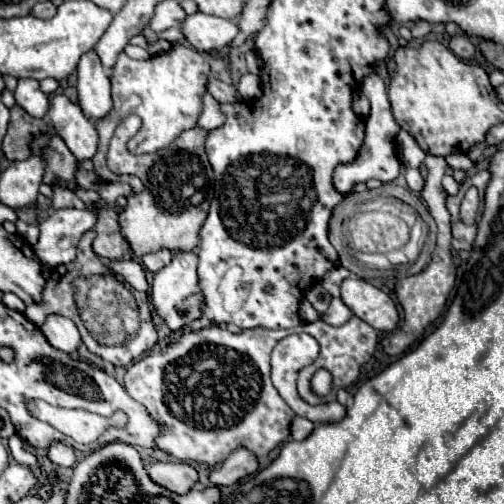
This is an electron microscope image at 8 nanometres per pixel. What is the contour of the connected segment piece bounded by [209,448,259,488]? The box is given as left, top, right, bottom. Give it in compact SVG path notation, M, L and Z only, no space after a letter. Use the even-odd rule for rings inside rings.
M245 448L235 450L223 464L221 468L213 470L209 474L209 482L213 486L231 486L239 482L241 478L247 478L259 470L259 460Z

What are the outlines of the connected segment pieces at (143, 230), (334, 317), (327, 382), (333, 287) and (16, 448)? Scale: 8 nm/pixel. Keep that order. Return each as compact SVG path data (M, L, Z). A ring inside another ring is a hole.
M137 116L125 118L111 140L107 152L107 166L115 174L135 174L145 184L141 194L133 194L127 200L125 210L119 214L121 232L131 244L131 250L137 256L157 252L167 248L175 250L195 250L199 246L199 230L207 218L209 204L213 200L213 168L205 154L207 130L195 126L185 130L169 148L153 154L131 154L127 150L127 142L141 128L141 120Z
M333 298L329 308L319 316L321 320L325 320L327 324L333 324L333 326L341 326L345 324L349 318L353 316L353 312L343 304L341 298Z
M317 370L315 376L313 376L313 380L311 380L311 384L313 384L313 390L317 394L325 396L331 390L331 374L327 370Z
M333 266L321 280L321 286L331 294L331 296L339 296L339 286L345 278L349 278L351 272L343 266Z
M13 434L9 438L9 450L11 450L11 456L15 458L15 462L19 462L23 466L35 466L37 458L33 456L33 452L27 450L27 444L21 440L21 436Z

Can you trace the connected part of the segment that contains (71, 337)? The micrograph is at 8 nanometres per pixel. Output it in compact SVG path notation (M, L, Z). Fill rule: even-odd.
M51 314L45 324L41 326L43 336L49 340L49 344L65 354L73 354L79 350L81 346L81 338L79 338L79 330L75 328L75 324L69 318L63 316L55 316Z

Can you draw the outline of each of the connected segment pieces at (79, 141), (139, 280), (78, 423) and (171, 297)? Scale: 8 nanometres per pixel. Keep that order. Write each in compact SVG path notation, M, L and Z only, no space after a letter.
M59 94L53 98L47 116L51 118L53 128L79 162L91 160L95 156L99 142L97 130L93 122L83 116L77 104L73 104L67 96Z
M117 260L117 262L109 262L109 268L119 274L129 286L133 286L135 290L147 290L149 284L147 284L147 276L145 276L145 270L141 266L141 262L137 260Z
M31 400L27 402L27 406L31 408L35 418L49 422L59 432L63 432L65 436L71 436L79 444L95 442L105 432L105 428L125 428L127 426L127 416L123 412L117 412L117 416L111 416L111 418L103 418L103 416L85 412L85 410L55 408L43 400Z
M175 252L171 262L155 272L151 282L151 302L155 304L155 310L165 320L165 324L171 330L181 330L185 324L201 318L201 288L197 280L197 254L195 252Z

